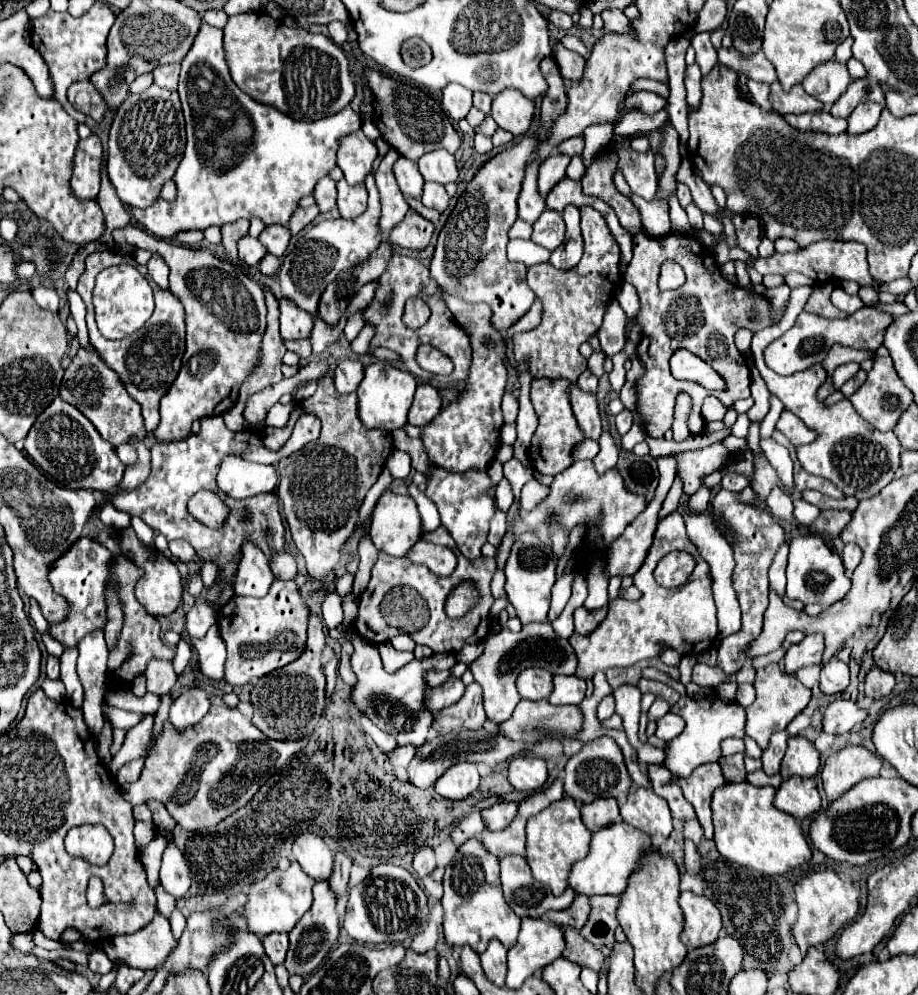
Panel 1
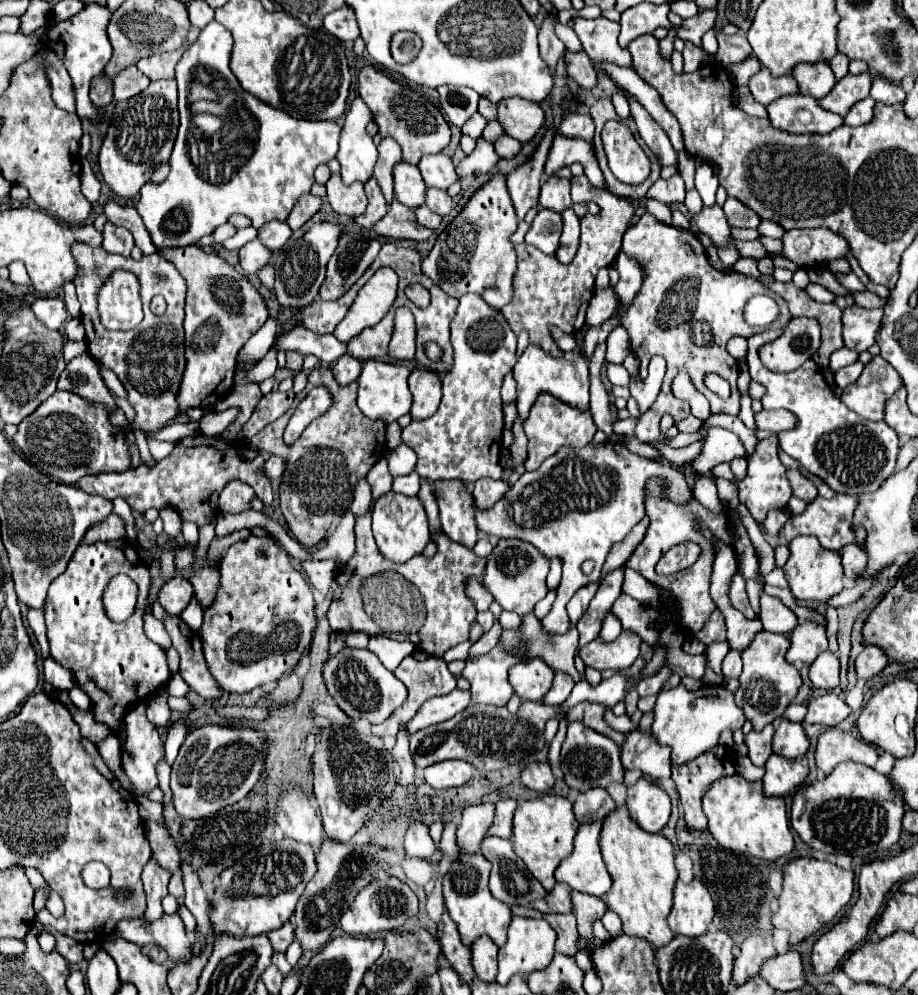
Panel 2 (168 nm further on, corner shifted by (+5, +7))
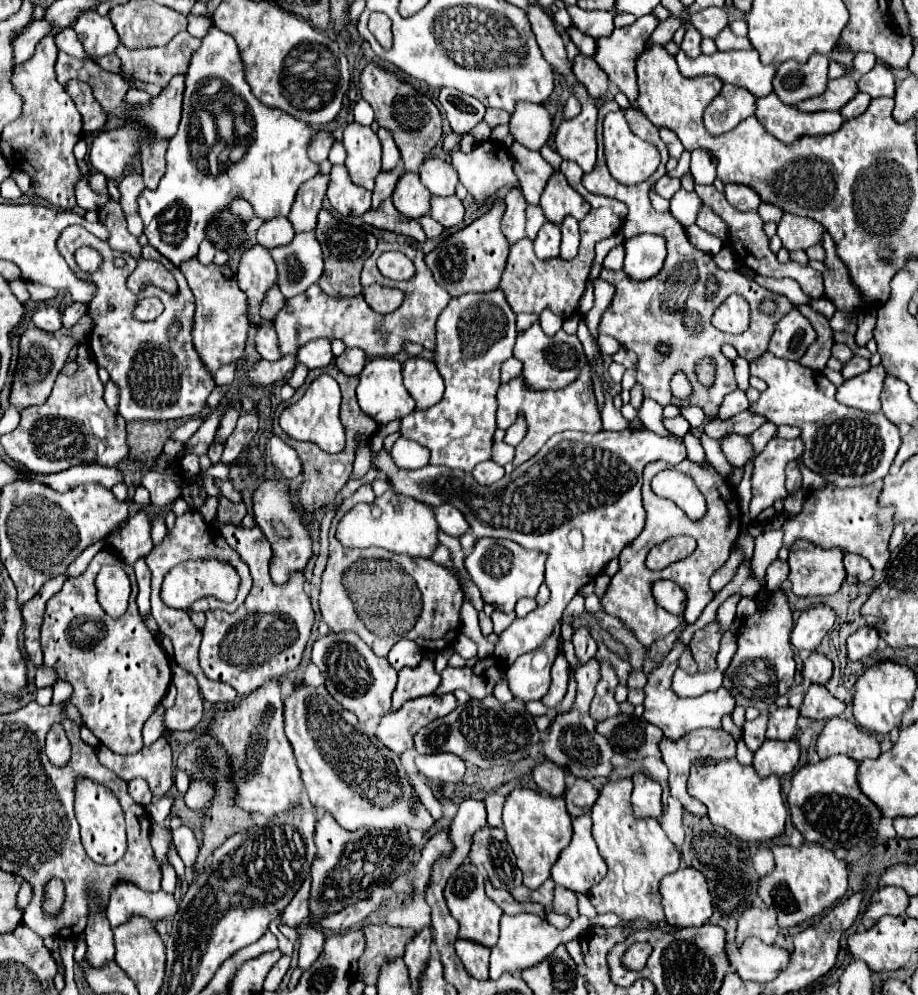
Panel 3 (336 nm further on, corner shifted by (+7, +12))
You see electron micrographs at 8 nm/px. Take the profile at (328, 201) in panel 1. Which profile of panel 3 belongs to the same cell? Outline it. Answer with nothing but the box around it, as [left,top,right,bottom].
[308,131,334,163]

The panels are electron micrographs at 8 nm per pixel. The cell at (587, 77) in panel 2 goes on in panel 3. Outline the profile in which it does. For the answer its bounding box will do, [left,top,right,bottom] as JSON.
[572,55,608,99]

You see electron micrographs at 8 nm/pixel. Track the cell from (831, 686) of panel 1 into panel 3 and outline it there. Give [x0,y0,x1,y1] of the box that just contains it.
[802,651,832,685]

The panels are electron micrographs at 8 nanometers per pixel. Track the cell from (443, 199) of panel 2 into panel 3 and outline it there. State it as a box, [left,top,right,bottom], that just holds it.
[430,197,464,229]

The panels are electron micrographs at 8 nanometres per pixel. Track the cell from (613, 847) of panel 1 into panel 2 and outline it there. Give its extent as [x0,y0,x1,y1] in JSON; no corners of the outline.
[556,822,610,896]

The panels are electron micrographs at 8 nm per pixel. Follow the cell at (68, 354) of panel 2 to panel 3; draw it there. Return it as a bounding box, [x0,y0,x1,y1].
[62,303,88,327]

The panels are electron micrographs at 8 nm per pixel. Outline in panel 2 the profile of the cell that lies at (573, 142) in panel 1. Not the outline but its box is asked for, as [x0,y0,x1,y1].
[560,112,594,140]

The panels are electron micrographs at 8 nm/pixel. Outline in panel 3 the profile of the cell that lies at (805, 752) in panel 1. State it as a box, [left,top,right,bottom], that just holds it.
[766,707,798,741]

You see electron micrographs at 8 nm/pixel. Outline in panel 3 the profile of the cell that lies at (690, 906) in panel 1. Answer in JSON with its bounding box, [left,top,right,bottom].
[660,867,712,927]

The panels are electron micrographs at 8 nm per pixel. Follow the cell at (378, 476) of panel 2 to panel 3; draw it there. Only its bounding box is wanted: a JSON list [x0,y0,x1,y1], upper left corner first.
[320,485,462,657]

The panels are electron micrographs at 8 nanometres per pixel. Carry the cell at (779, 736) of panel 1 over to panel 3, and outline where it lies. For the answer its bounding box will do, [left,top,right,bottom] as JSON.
[744,715,768,751]

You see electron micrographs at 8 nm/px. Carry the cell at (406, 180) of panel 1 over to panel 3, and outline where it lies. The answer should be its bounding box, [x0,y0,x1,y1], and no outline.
[392,173,432,219]

